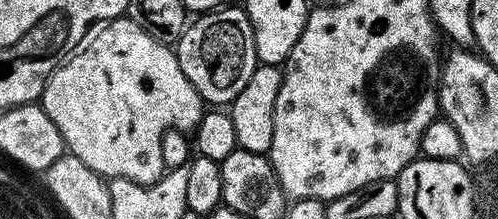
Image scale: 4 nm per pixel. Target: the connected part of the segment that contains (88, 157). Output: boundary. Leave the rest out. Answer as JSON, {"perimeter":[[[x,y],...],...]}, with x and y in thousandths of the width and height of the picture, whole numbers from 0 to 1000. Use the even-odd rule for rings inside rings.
{"perimeter":[[[257,78],[217,91],[193,155],[92,356],[78,479],[118,589],[137,703],[159,717],[193,799],[303,840],[323,813],[335,763],[335,721],[323,694],[331,598],[394,603],[408,521],[404,420],[376,370],[353,228],[341,201],[311,187],[303,151],[279,132]]]}

